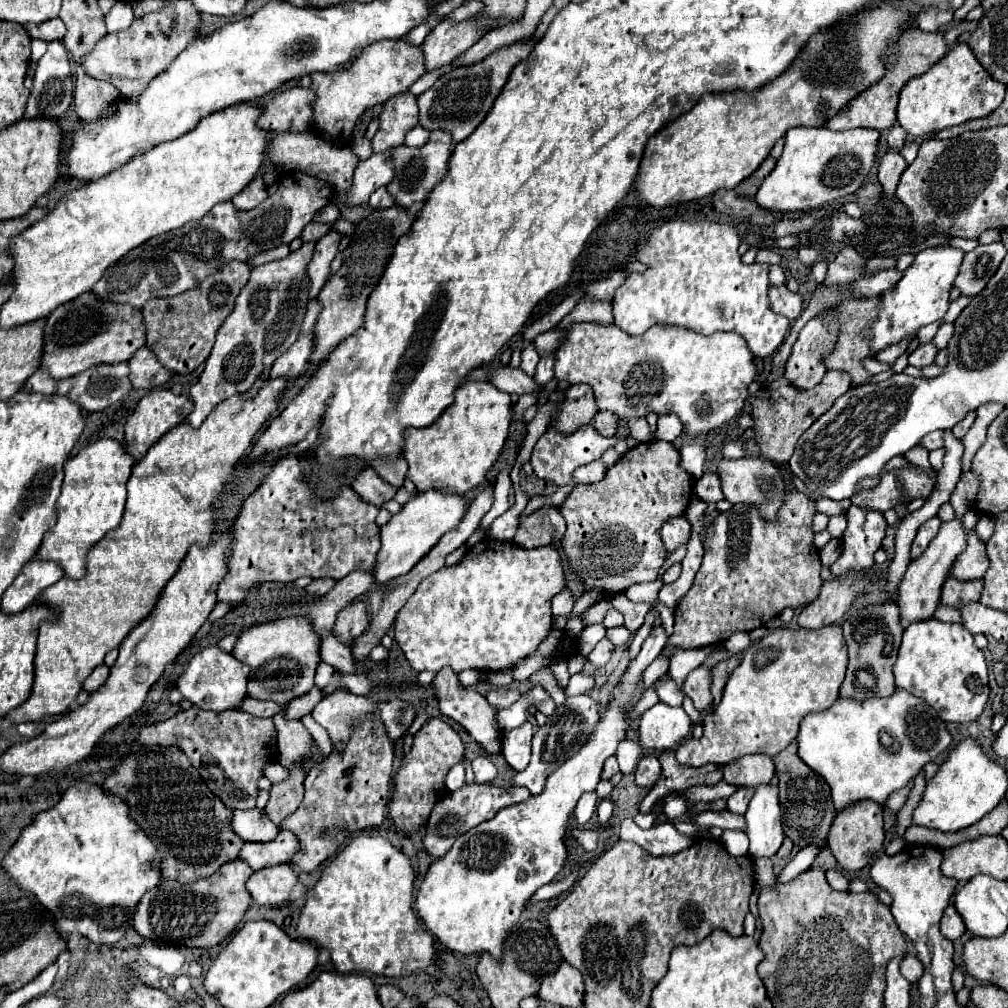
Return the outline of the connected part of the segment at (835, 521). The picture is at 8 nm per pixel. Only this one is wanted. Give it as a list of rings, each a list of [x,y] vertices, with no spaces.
[[[830,516],[828,532],[832,534],[832,538],[840,538],[844,530],[846,530],[846,518],[844,516]]]

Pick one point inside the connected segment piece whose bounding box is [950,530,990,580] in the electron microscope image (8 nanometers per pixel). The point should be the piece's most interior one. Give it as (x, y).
(972, 563)

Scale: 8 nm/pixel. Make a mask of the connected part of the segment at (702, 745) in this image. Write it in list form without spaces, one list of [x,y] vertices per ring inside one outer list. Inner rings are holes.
[[[840,624],[826,626],[820,630],[778,628],[770,632],[768,636],[752,642],[750,648],[744,652],[740,666],[734,668],[734,672],[730,674],[720,704],[704,712],[702,738],[688,736],[688,740],[678,744],[675,751],[678,764],[692,766],[692,768],[698,768],[704,764],[724,766],[746,754],[756,754],[756,752],[762,752],[768,756],[780,754],[790,742],[794,742],[798,734],[798,724],[804,716],[826,710],[834,704],[834,700],[838,698],[840,684],[846,674],[846,664],[848,664],[846,660],[848,660],[846,642],[842,638]]]

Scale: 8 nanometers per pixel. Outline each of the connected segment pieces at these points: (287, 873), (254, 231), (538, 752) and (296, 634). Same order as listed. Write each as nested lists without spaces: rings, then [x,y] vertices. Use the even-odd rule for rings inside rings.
[[[278,864],[274,868],[262,868],[256,870],[248,882],[246,888],[252,896],[252,900],[260,906],[278,906],[288,900],[290,890],[298,882],[298,872],[290,864]]]
[[[296,172],[292,174],[294,184],[280,182],[276,192],[268,196],[260,206],[248,212],[238,212],[234,206],[214,206],[210,210],[210,216],[204,216],[202,220],[194,220],[186,224],[186,228],[178,228],[178,232],[166,232],[162,236],[156,236],[154,240],[148,240],[142,244],[142,248],[134,248],[126,258],[122,258],[118,264],[110,266],[110,272],[98,280],[98,284],[92,288],[92,292],[98,298],[110,298],[114,304],[130,304],[134,308],[142,308],[152,298],[164,298],[164,296],[176,296],[180,292],[186,292],[190,288],[196,288],[206,276],[218,272],[224,264],[230,260],[242,260],[246,262],[252,254],[276,248],[280,244],[290,244],[294,238],[300,236],[302,228],[312,220],[314,212],[324,208],[332,202],[334,186],[326,180],[318,180],[314,176]]]
[[[580,694],[574,698],[566,698],[566,704],[562,708],[556,708],[554,716],[548,718],[548,724],[538,728],[538,732],[532,738],[532,760],[528,768],[514,776],[516,786],[526,786],[532,794],[540,794],[544,790],[546,778],[572,754],[578,752],[578,748],[586,742],[590,732],[594,730],[598,722],[598,702],[592,696]]]
[[[282,618],[244,630],[234,644],[234,658],[250,666],[248,696],[258,700],[272,700],[286,704],[288,700],[306,694],[314,688],[314,672],[320,664],[318,656],[320,636],[304,618]]]

